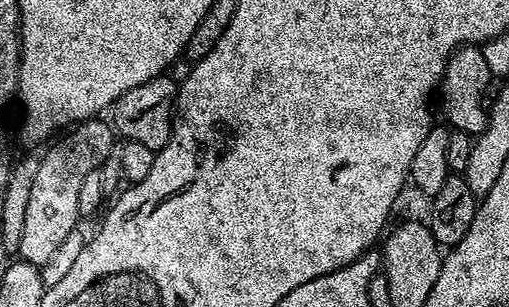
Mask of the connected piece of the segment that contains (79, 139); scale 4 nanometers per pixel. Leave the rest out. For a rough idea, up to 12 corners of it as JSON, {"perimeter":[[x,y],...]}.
{"perimeter":[[76,123],[42,153],[18,255],[46,266],[112,141]]}

